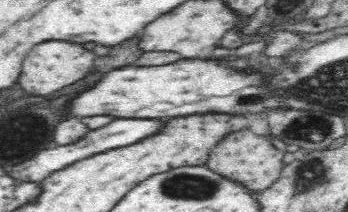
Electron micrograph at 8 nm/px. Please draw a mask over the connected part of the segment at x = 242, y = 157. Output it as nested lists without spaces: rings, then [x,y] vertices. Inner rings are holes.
[[[244,129],[242,133],[228,135],[228,139],[222,139],[208,159],[208,169],[236,181],[236,185],[242,185],[248,189],[248,193],[256,194],[268,189],[279,177],[283,167],[286,165],[282,159],[285,153],[279,151],[268,143],[268,139],[254,135],[252,131]]]

